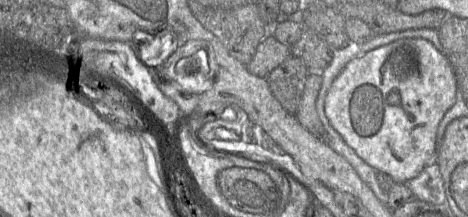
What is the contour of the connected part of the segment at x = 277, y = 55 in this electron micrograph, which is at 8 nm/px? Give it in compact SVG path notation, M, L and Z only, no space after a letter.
M269 33L260 42L253 58L246 67L252 75L266 78L290 56L291 47L280 43L272 34Z

